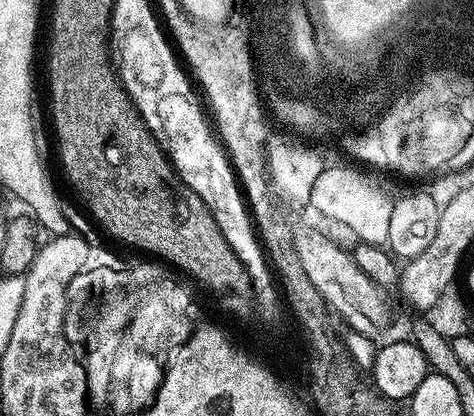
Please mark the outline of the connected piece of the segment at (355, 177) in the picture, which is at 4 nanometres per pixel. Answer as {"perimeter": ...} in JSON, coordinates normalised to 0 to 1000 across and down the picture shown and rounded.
{"perimeter":[[[686,399],[671,435],[662,435],[654,488],[679,514],[743,546],[745,560],[776,584],[808,587],[819,572],[829,481],[819,478],[816,464],[789,433],[774,430],[764,413],[743,401]]]}

